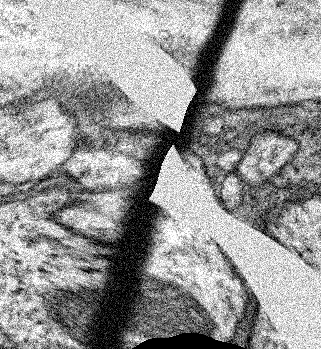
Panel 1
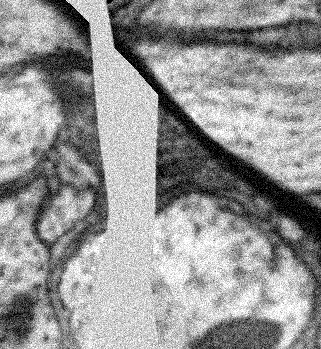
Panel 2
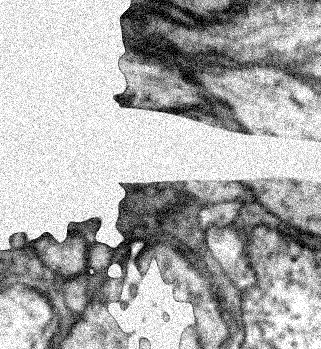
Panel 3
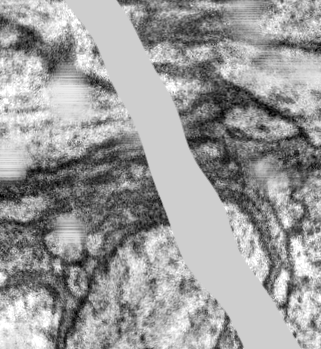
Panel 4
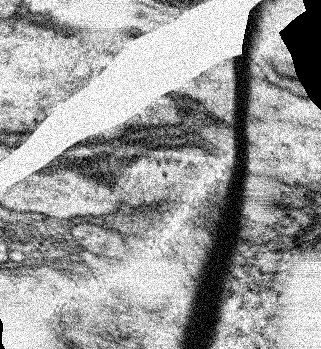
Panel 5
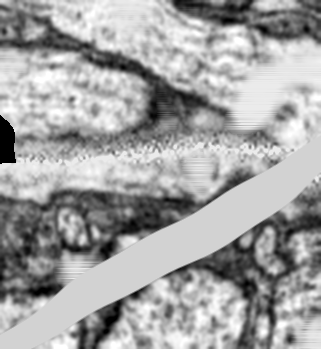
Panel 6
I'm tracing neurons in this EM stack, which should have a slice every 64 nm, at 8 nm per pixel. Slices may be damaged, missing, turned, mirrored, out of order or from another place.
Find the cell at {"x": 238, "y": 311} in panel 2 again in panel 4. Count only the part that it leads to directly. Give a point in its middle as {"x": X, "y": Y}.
{"x": 155, "y": 313}

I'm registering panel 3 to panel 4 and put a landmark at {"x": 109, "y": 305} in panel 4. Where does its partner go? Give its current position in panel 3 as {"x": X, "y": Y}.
{"x": 101, "y": 326}

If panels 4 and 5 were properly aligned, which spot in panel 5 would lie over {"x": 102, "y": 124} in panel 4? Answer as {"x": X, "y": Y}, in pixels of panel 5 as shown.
{"x": 146, "y": 114}

